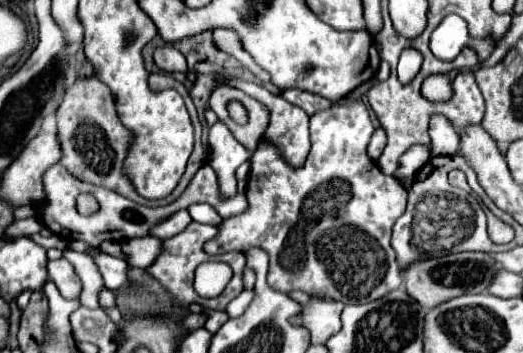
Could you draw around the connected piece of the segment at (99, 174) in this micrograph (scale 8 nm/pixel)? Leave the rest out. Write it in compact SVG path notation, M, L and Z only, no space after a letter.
M82 77L72 87L68 87L64 93L64 101L56 111L56 121L58 121L56 133L58 133L58 141L62 149L60 163L80 181L114 189L116 193L146 207L168 205L176 199L176 197L166 197L164 201L148 201L148 199L136 197L134 187L120 175L120 163L126 155L126 145L130 137L124 125L120 123L110 89L100 79Z

